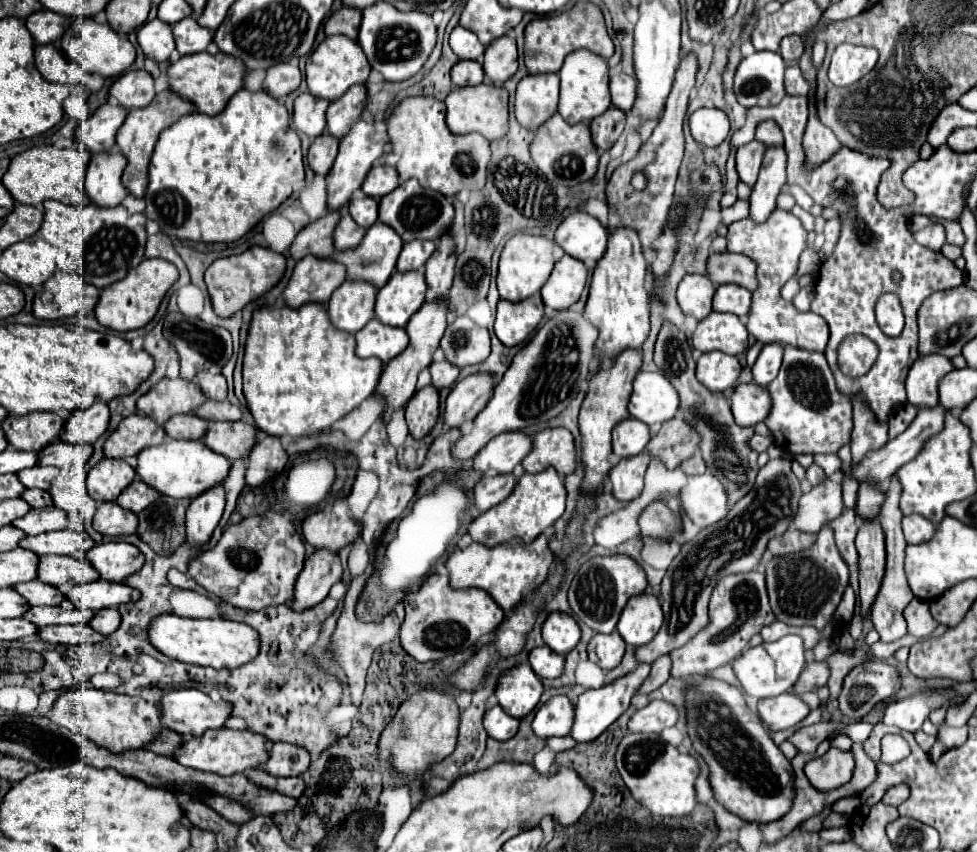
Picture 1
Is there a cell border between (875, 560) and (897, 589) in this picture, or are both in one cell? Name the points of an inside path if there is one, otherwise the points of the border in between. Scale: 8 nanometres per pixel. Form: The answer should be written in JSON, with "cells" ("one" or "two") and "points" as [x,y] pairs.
{"cells":"two","points":[[869,616],[873,602],[877,597],[877,592],[880,590],[886,566],[885,533],[881,523],[877,520]]}

